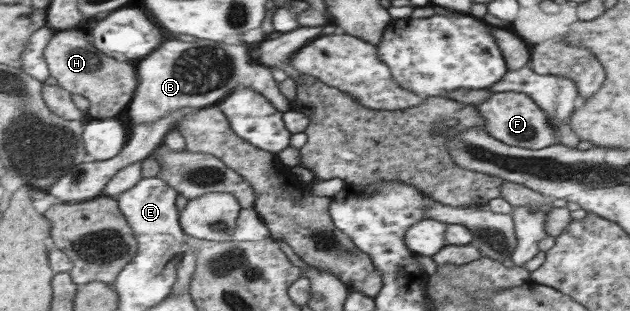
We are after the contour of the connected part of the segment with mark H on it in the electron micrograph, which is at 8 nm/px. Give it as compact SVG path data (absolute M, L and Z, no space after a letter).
M72 29L72 31L56 31L45 54L51 75L59 79L60 85L69 90L71 94L82 94L90 99L92 107L88 113L92 113L98 119L116 117L118 113L126 113L126 109L130 109L130 101L133 101L132 97L136 95L138 61L114 61L114 57L106 57L106 53L98 53L98 49L98 45L94 43L94 37L90 37L86 29Z

